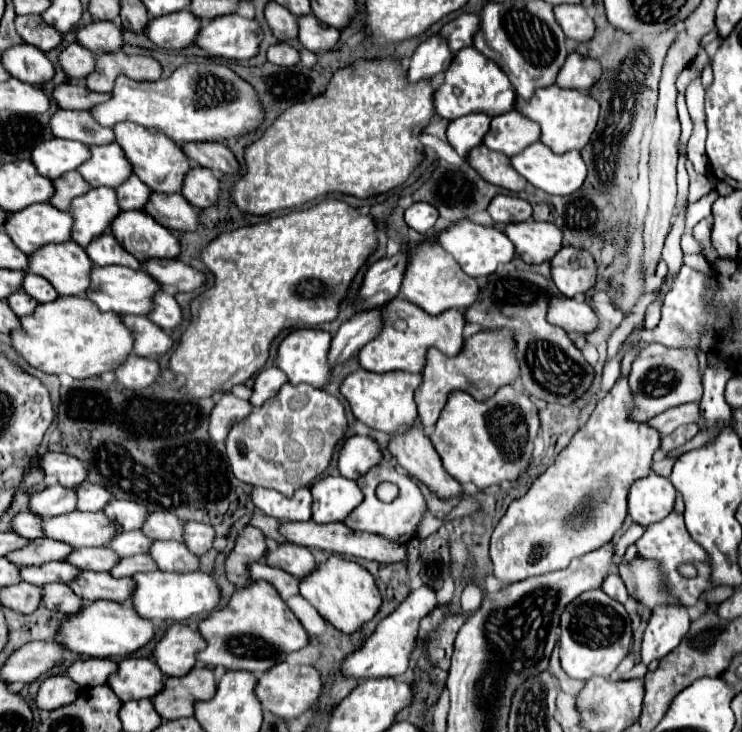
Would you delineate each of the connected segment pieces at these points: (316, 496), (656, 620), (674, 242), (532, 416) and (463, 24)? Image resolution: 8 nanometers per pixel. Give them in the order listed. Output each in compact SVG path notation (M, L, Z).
M328 475L316 481L312 487L312 519L316 523L342 521L364 499L356 481L348 481L342 475Z
M656 607L648 621L642 639L642 663L650 665L656 659L662 659L674 651L682 637L688 633L690 617L686 607Z
M686 207L682 208L677 215L675 222L673 223L671 230L666 237L666 245L664 245L664 251L662 251L662 259L666 261L668 265L668 279L674 279L680 271L680 267L684 265L684 253L680 249L681 236L685 227L685 212Z
M512 385L500 387L500 391L486 401L476 401L466 391L452 391L430 439L442 457L444 469L454 479L486 489L502 481L516 481L522 467L528 465L538 427L536 405Z
M466 13L466 15L460 15L458 19L446 23L438 35L448 41L450 51L458 53L462 47L470 47L472 45L472 37L478 31L478 25L480 25L478 15Z

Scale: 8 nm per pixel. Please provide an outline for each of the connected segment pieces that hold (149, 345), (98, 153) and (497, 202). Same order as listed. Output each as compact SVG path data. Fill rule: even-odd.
M124 315L124 325L134 335L134 353L140 357L158 357L172 347L172 339L166 331L154 325L144 315Z
M118 143L92 145L90 153L92 155L88 163L84 163L84 167L78 167L76 171L92 187L118 187L132 173L132 165Z
M496 195L488 205L488 213L492 215L494 223L518 223L528 221L532 217L532 207L528 201L516 195Z

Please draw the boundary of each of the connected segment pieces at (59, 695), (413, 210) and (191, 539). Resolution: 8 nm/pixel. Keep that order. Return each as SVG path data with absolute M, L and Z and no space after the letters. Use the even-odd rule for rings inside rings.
M54 675L42 681L34 703L40 711L52 711L66 703L72 703L78 697L78 691L80 687L76 687L76 683L72 683L70 677Z
M412 203L412 205L406 209L404 219L406 219L406 223L408 223L414 231L418 231L418 233L428 233L428 231L434 227L436 219L438 219L438 211L436 211L436 207L432 207L430 203Z
M196 521L184 523L182 541L194 555L204 555L212 547L212 539L214 539L214 529L210 525Z

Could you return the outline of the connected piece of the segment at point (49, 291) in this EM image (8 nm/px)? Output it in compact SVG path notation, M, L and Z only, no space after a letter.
M26 275L24 283L22 283L22 289L32 299L36 299L38 303L48 303L48 301L54 301L58 297L56 289L44 277L38 277L38 275Z

